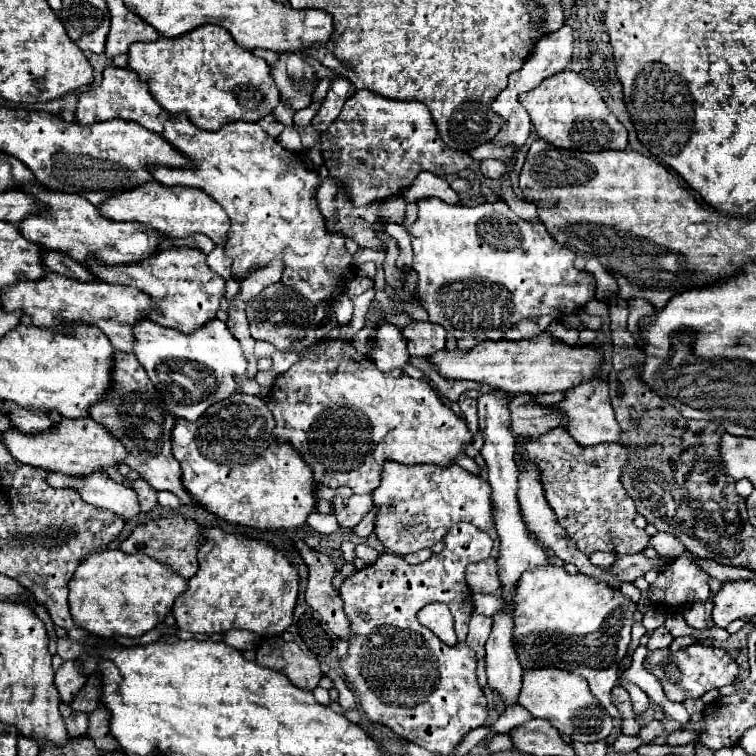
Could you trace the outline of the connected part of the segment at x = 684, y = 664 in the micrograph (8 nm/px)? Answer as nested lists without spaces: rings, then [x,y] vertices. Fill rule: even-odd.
[[[690,644],[686,646],[686,650],[678,650],[678,652],[668,652],[664,650],[654,650],[646,656],[644,666],[656,674],[662,680],[664,686],[664,694],[668,696],[668,700],[672,702],[684,702],[686,698],[700,698],[710,690],[718,690],[726,684],[732,684],[734,678],[738,676],[738,664],[720,648],[712,648],[712,646],[702,646],[702,644]],[[664,662],[674,664],[680,672],[678,680],[670,680],[666,678],[666,670],[664,670]]]

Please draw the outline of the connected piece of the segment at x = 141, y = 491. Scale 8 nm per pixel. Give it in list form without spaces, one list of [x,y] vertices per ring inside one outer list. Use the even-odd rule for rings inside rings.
[[[136,478],[132,482],[132,488],[138,492],[142,512],[150,512],[154,506],[158,506],[158,492],[154,488],[150,488],[150,484],[146,484],[144,478]]]

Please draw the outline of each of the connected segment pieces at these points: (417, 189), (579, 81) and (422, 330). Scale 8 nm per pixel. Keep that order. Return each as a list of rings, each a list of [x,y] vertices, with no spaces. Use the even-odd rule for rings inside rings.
[[[424,170],[416,176],[416,180],[404,192],[404,200],[406,200],[406,204],[418,204],[420,200],[430,198],[430,196],[436,196],[436,198],[444,200],[446,204],[458,204],[458,200],[460,200],[460,196],[450,188],[450,184],[442,176]]]
[[[562,70],[552,78],[546,78],[534,90],[520,96],[522,106],[530,110],[532,124],[542,140],[556,148],[600,152],[600,150],[626,150],[628,130],[608,110],[600,92],[572,70]]]
[[[412,322],[402,330],[402,336],[408,340],[410,356],[430,358],[432,354],[446,348],[446,330],[432,322]]]

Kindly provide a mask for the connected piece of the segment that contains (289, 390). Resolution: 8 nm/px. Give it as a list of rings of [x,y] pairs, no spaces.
[[[332,330],[332,332],[328,334],[328,338],[332,338],[332,342],[330,342],[330,348],[326,350],[326,354],[320,354],[320,356],[318,356],[318,354],[304,354],[304,356],[300,358],[300,362],[296,362],[288,372],[284,372],[284,374],[280,374],[280,376],[276,378],[274,388],[272,388],[272,392],[270,392],[270,396],[268,396],[268,408],[270,408],[270,412],[274,414],[274,420],[276,420],[276,432],[274,432],[274,436],[278,436],[278,440],[292,442],[294,448],[298,448],[298,450],[304,454],[306,462],[308,462],[308,464],[312,466],[312,470],[314,470],[314,478],[316,478],[320,484],[330,486],[330,488],[348,486],[348,488],[352,488],[354,494],[368,494],[368,492],[374,492],[374,490],[378,488],[378,482],[380,482],[380,476],[382,476],[382,464],[384,464],[384,462],[398,462],[398,464],[408,464],[408,466],[410,466],[410,464],[434,464],[434,466],[444,466],[444,468],[450,466],[450,464],[454,464],[454,460],[464,454],[464,448],[466,448],[468,444],[472,444],[472,432],[470,432],[470,428],[466,426],[466,422],[464,422],[458,414],[454,414],[454,412],[440,400],[440,396],[436,394],[434,386],[432,386],[430,382],[426,382],[426,380],[414,380],[414,378],[410,378],[410,376],[408,376],[406,372],[402,372],[402,370],[380,372],[370,358],[366,358],[364,354],[358,354],[356,348],[354,348],[350,342],[336,340],[336,336],[338,336],[336,330]]]

